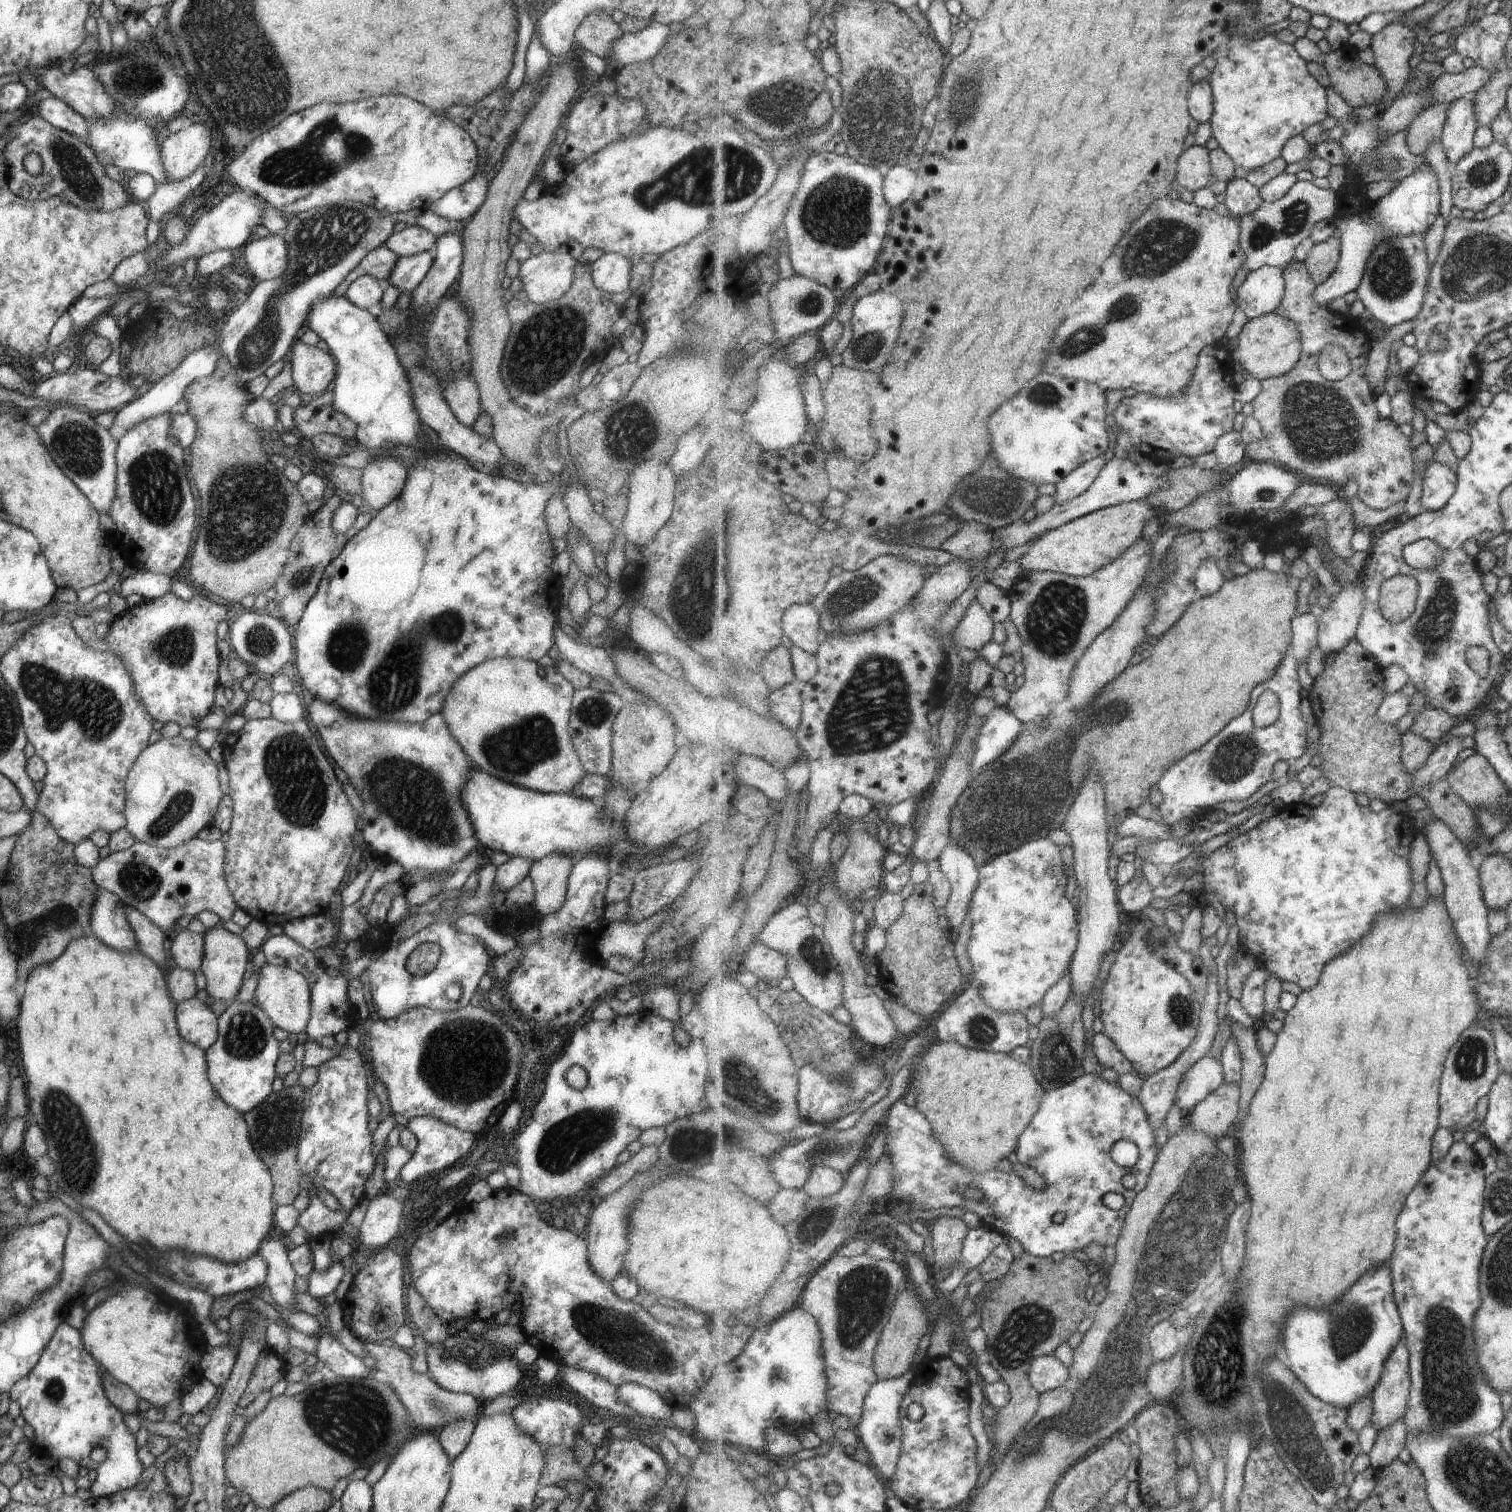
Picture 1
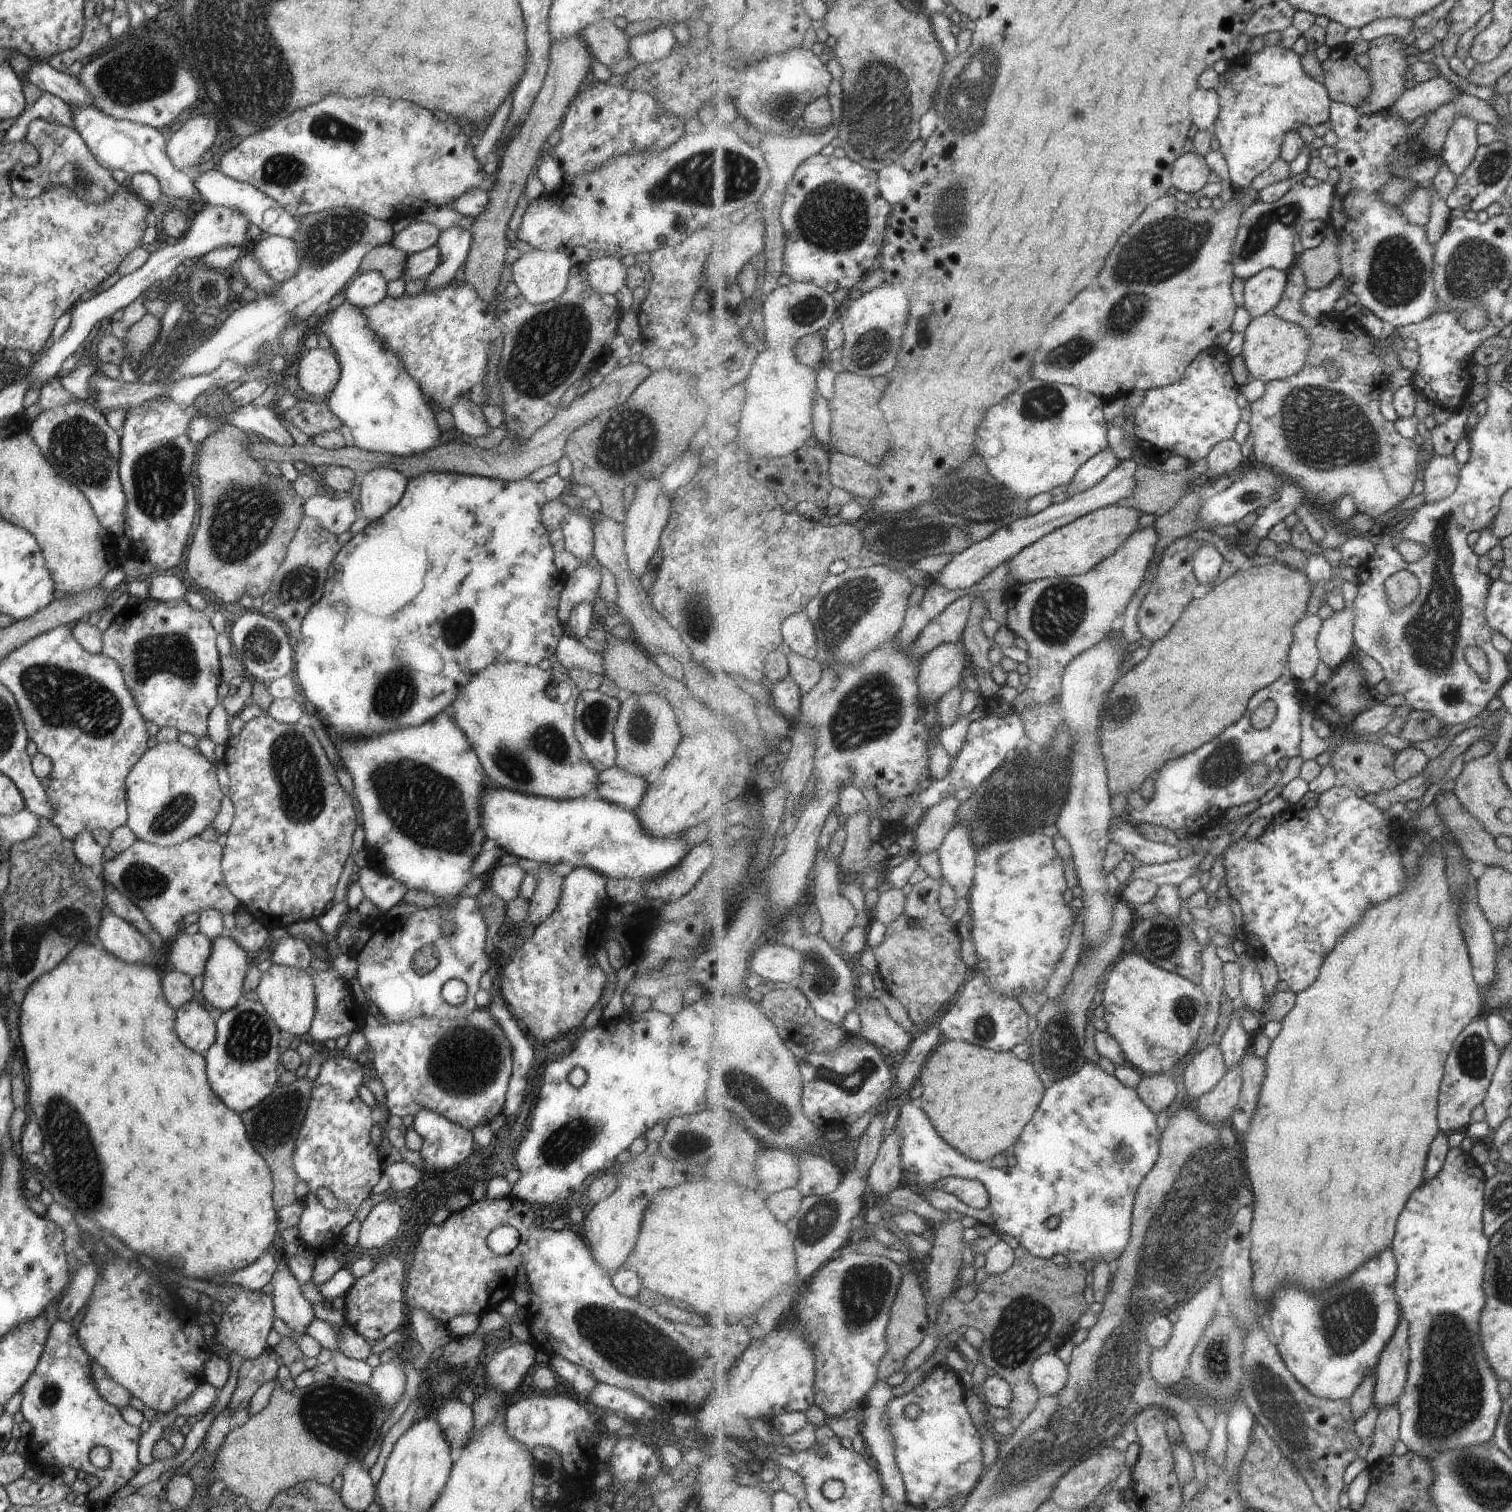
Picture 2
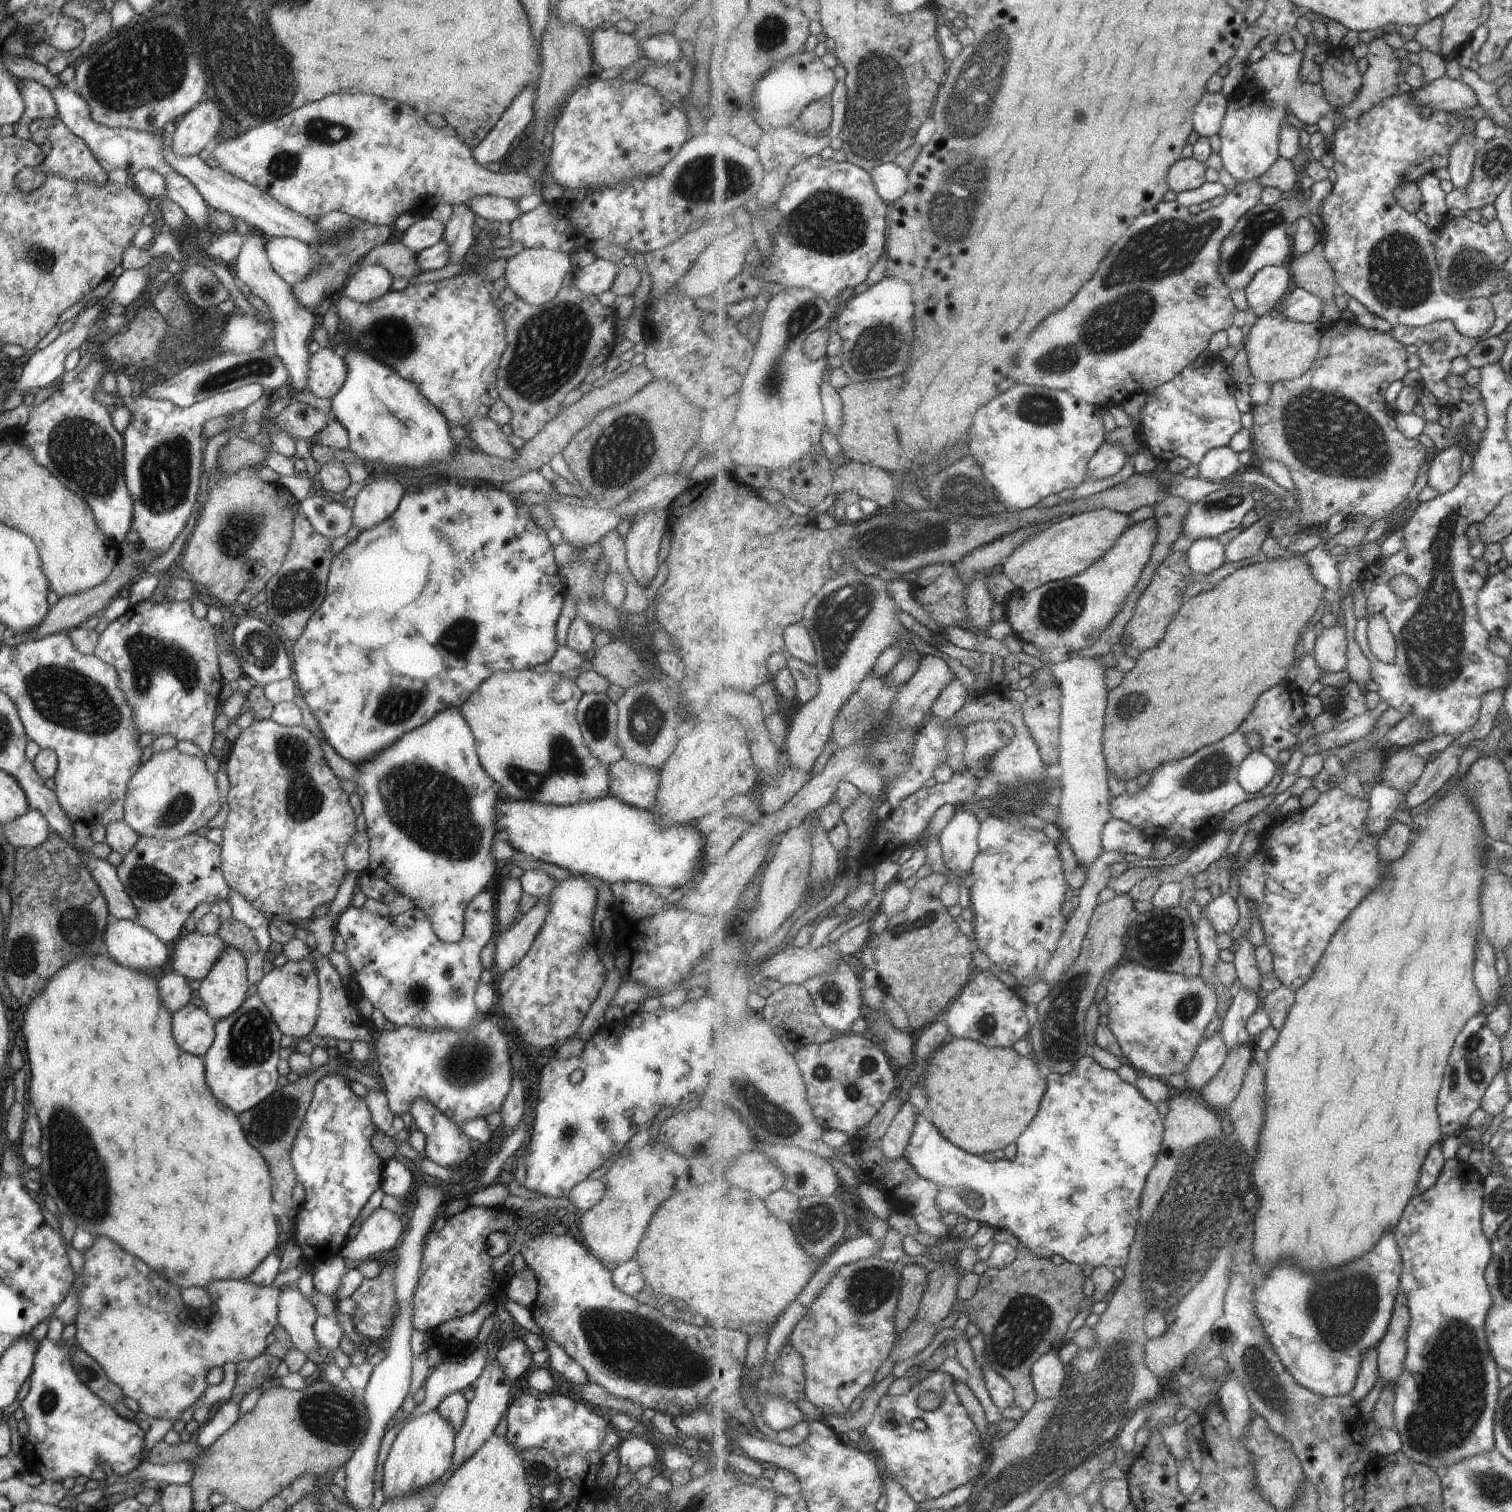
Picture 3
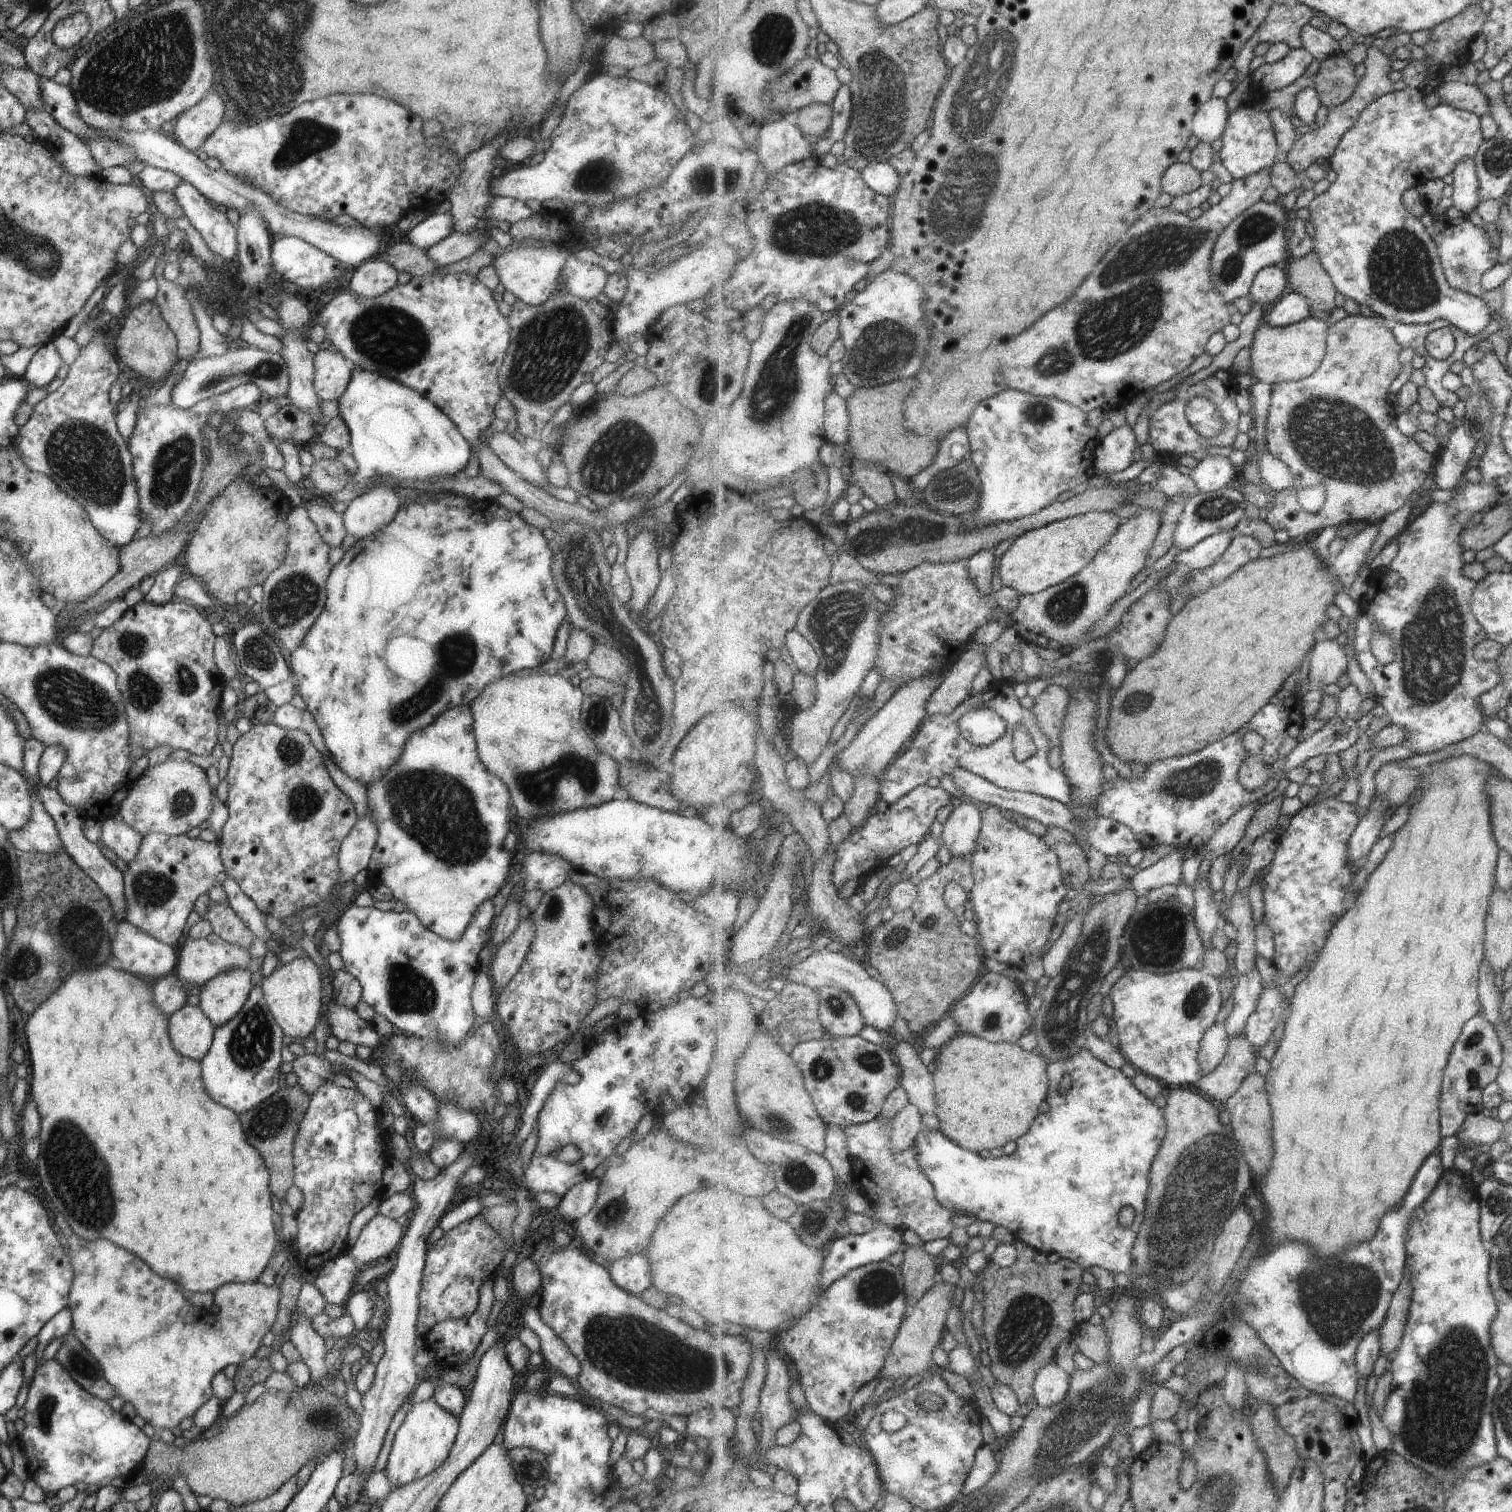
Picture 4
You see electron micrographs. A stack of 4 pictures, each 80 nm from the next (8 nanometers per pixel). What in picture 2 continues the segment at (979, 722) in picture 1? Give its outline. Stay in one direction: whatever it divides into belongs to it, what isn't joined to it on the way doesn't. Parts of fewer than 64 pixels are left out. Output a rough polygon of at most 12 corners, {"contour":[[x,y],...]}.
{"contour":[[947,797],[914,830],[915,853],[938,852],[957,824],[960,803]]}

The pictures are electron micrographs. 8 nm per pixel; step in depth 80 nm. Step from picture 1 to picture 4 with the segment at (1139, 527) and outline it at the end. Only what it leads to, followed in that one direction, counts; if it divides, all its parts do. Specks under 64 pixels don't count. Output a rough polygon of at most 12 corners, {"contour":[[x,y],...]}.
{"contour":[[1094,511],[1027,532],[999,578],[1021,595],[1085,570],[1120,530]]}

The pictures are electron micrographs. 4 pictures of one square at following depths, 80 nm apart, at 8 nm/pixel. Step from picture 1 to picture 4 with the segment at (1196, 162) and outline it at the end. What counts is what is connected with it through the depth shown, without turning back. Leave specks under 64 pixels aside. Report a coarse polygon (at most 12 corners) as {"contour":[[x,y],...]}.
{"contour":[[1176,162],[1164,175],[1161,190],[1173,199],[1203,187],[1201,172]]}

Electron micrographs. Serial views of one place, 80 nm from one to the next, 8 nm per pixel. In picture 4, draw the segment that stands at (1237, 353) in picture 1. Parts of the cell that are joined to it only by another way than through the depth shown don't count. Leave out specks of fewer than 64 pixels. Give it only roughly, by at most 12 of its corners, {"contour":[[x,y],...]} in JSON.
{"contour":[[1311,316],[1255,332],[1252,373],[1271,385],[1320,370],[1330,325]]}

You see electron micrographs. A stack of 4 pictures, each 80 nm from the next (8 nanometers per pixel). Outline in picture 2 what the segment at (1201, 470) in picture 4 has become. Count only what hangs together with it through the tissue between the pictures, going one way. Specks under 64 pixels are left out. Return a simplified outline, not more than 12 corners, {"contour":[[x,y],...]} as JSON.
{"contour":[[1230,438],[1216,444],[1206,460],[1207,477],[1237,473],[1245,456]]}

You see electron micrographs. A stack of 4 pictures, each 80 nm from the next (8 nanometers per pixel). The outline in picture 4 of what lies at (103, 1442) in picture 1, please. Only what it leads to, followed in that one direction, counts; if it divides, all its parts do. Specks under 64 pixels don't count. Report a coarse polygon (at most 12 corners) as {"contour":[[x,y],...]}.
{"contour":[[39,1330],[18,1435],[28,1478],[54,1495],[142,1470],[150,1442],[78,1386]]}

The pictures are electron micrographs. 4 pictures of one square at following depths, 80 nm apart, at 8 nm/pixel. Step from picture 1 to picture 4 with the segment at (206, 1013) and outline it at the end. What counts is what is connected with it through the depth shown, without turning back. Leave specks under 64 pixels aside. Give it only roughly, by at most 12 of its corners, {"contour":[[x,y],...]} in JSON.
{"contour":[[181,1006],[167,1020],[171,1046],[197,1062],[214,1027],[198,1006]]}

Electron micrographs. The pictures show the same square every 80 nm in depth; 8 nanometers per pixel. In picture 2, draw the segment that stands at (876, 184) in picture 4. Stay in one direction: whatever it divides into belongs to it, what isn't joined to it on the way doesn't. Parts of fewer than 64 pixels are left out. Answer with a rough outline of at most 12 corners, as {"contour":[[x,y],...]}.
{"contour":[[901,164],[885,166],[879,188],[893,205],[904,202],[914,186]]}

